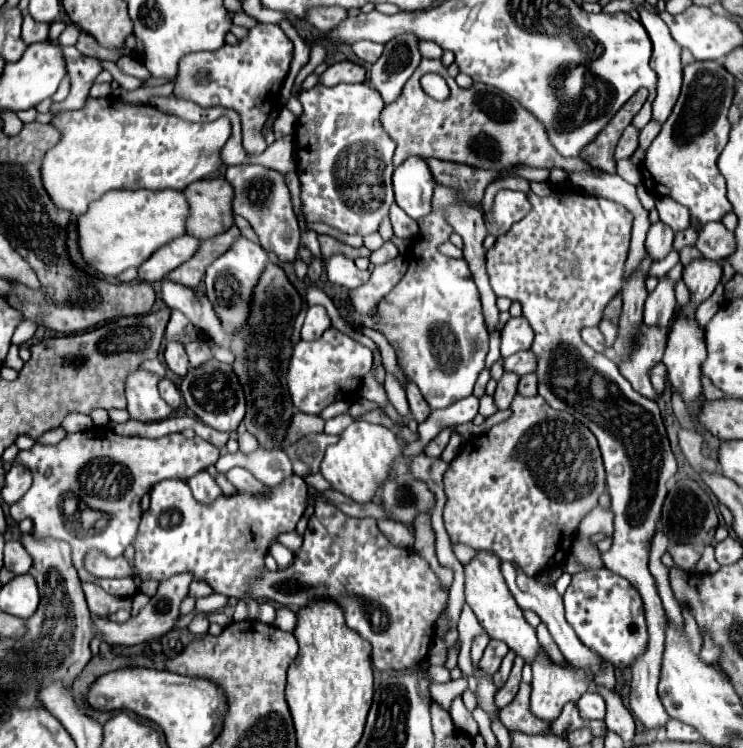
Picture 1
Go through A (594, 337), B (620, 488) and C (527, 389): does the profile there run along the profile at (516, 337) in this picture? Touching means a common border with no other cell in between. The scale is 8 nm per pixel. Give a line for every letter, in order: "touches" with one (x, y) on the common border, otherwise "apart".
A: apart
B: touches (531, 329)
C: apart

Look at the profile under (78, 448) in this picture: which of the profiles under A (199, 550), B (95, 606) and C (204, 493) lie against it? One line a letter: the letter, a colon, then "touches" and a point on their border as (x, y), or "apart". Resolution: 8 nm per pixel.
A: touches (109, 558)
B: touches (104, 589)
C: touches (194, 474)

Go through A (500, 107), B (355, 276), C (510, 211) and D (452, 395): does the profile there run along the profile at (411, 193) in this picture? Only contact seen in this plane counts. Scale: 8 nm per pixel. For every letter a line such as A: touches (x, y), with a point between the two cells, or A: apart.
A: touches (409, 157)
B: apart
C: apart
D: touches (431, 204)

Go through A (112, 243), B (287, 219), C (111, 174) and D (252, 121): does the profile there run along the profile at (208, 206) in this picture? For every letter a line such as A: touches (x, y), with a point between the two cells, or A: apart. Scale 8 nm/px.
A: touches (189, 210)
B: touches (233, 193)
C: touches (198, 180)
D: apart

